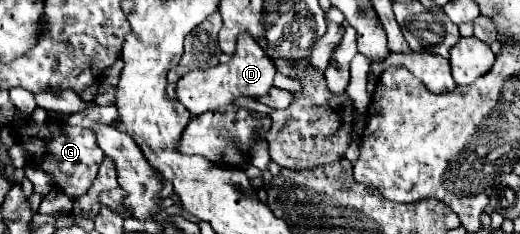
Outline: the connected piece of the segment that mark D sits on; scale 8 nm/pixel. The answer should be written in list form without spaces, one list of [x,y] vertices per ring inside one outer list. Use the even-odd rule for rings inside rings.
[[[242,32],[238,36],[236,52],[234,52],[230,62],[218,64],[218,66],[208,68],[208,70],[186,72],[178,80],[176,92],[178,92],[178,100],[192,114],[202,114],[202,112],[208,112],[208,110],[218,110],[222,106],[228,106],[228,104],[234,102],[234,98],[240,98],[240,96],[250,96],[250,98],[266,96],[268,90],[272,88],[274,74],[276,74],[274,62],[266,56],[266,52],[260,48],[260,44],[248,32]]]

